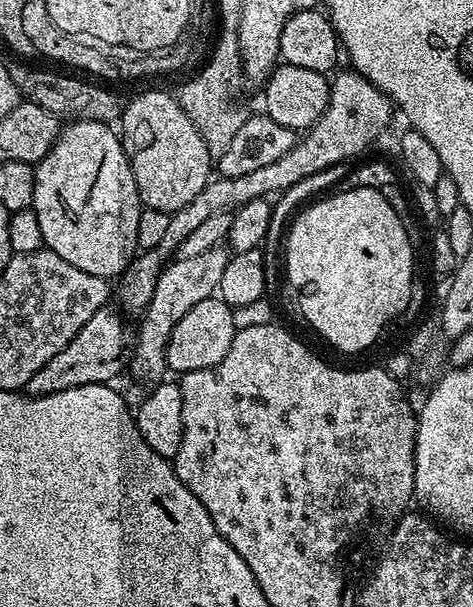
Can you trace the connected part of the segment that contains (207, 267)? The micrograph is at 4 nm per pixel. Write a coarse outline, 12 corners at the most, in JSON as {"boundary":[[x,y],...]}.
{"boundary":[[222,245],[174,259],[141,310],[128,373],[167,376],[172,327],[217,294],[231,254]]}

